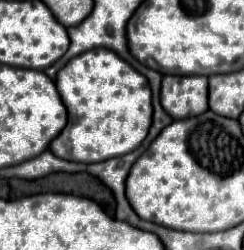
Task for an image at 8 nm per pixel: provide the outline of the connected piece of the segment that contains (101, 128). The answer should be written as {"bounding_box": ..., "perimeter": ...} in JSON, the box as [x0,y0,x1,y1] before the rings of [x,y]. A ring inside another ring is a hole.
{"bounding_box":[50,49,152,163],"perimeter":[[[110,49],[86,51],[66,63],[58,77],[56,89],[68,111],[64,131],[50,143],[50,151],[66,161],[100,163],[134,151],[148,135],[152,123],[152,99],[146,77],[134,71]]]}

